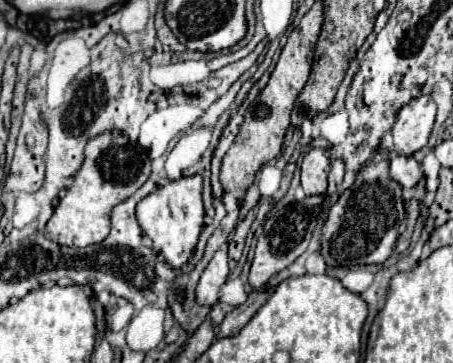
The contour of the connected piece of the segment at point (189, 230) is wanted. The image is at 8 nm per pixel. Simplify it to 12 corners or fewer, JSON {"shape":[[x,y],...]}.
{"shape":[[201,176],[145,196],[137,222],[181,268],[203,228]]}

